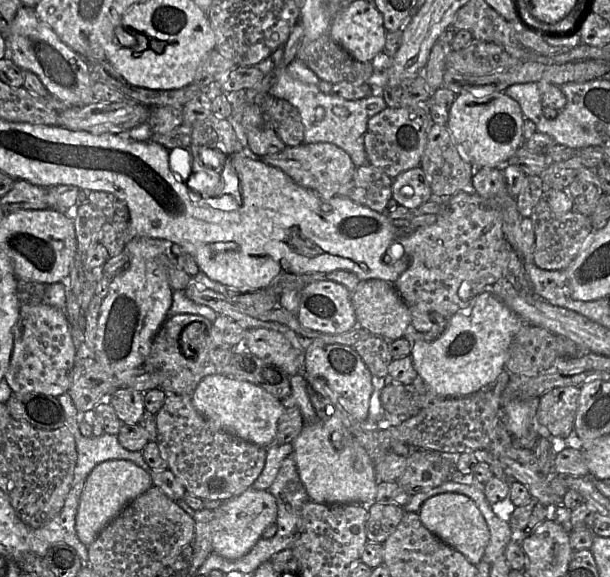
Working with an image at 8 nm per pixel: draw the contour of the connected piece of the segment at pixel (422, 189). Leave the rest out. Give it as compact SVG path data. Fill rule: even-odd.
M420 166L398 174L392 182L392 198L398 205L413 210L432 200L432 191Z

